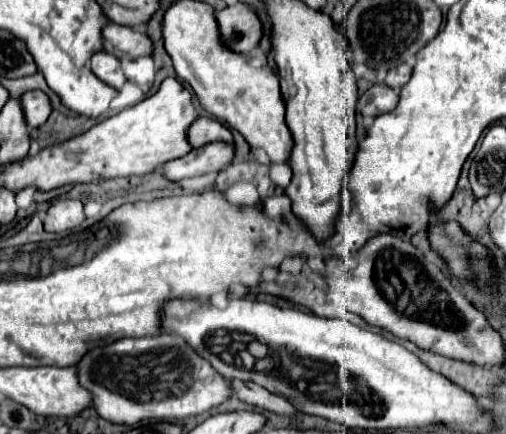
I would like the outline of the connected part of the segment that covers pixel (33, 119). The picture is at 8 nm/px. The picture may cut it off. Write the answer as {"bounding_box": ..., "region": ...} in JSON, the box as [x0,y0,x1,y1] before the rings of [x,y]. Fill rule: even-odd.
{"bounding_box":[19,90,51,128],"region":[[[41,90],[25,92],[19,98],[19,102],[21,102],[21,108],[23,108],[23,114],[25,114],[25,120],[27,120],[29,128],[39,128],[51,114],[49,98]]]}

